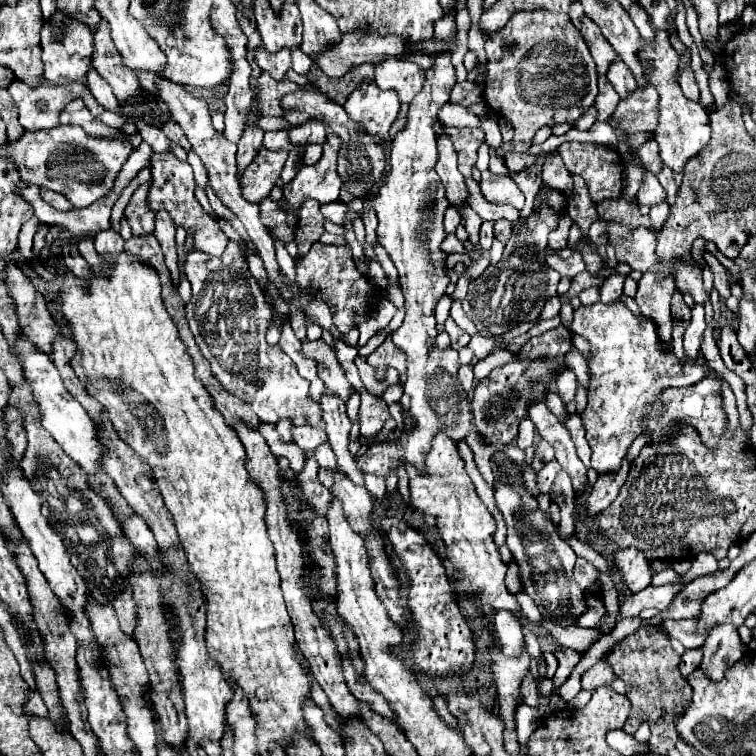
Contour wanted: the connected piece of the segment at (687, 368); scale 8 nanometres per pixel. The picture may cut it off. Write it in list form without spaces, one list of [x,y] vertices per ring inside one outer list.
[[[620,299],[612,303],[580,305],[574,309],[568,331],[584,335],[592,347],[592,361],[588,363],[588,407],[582,413],[586,439],[592,447],[592,467],[598,473],[618,471],[628,447],[646,427],[646,405],[652,405],[662,389],[686,387],[704,379],[706,361],[698,357],[698,361],[688,359],[686,365],[680,365],[674,353],[660,345],[654,321],[634,317]]]

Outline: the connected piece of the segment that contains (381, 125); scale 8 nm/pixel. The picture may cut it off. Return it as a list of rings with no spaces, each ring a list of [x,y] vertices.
[[[362,83],[348,97],[344,109],[366,129],[366,133],[378,135],[384,143],[392,143],[390,127],[400,111],[396,91],[380,91],[376,83]]]

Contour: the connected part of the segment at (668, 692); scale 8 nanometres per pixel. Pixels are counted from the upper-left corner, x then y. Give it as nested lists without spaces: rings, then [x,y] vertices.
[[[644,627],[636,635],[628,637],[622,641],[622,653],[620,645],[606,655],[606,661],[612,665],[614,673],[630,683],[630,703],[632,703],[632,713],[630,721],[626,723],[624,731],[628,733],[628,725],[632,725],[632,719],[636,721],[646,721],[652,729],[650,737],[650,751],[658,755],[666,755],[674,747],[674,739],[678,739],[674,719],[680,715],[692,701],[692,687],[688,685],[686,679],[682,679],[678,665],[680,665],[680,655],[670,645],[670,637],[654,627]]]

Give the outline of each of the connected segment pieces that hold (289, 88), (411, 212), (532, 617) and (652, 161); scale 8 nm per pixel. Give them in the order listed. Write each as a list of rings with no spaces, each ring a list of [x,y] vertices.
[[[262,73],[262,77],[258,77],[258,103],[260,103],[260,113],[262,115],[282,115],[282,107],[280,107],[280,99],[286,93],[294,93],[298,91],[298,85],[284,79],[280,83],[276,83],[268,73]]]
[[[434,53],[430,57],[434,61],[434,67],[426,71],[424,89],[410,105],[406,129],[400,131],[392,143],[390,171],[384,177],[384,185],[376,191],[376,233],[380,237],[378,243],[388,251],[390,259],[394,261],[406,297],[406,319],[392,333],[392,341],[408,355],[408,379],[404,383],[404,393],[412,399],[408,413],[414,421],[414,427],[408,431],[408,435],[406,431],[402,431],[400,445],[396,445],[394,437],[390,435],[388,441],[372,443],[368,451],[358,459],[358,467],[364,473],[376,473],[384,479],[390,473],[396,473],[398,467],[406,463],[416,467],[422,475],[422,471],[426,471],[426,453],[430,451],[430,445],[438,431],[444,431],[454,443],[462,441],[464,435],[472,431],[468,393],[458,381],[458,351],[454,351],[452,347],[436,347],[438,331],[434,321],[434,307],[448,285],[448,277],[444,273],[446,253],[440,251],[440,243],[446,237],[442,221],[444,211],[448,209],[448,199],[442,189],[442,181],[438,181],[438,173],[434,173],[434,165],[438,161],[438,147],[432,123],[438,119],[440,107],[448,101],[450,89],[456,83],[456,75],[450,53]]]
[[[521,585],[519,592],[515,596],[521,606],[522,613],[528,618],[528,620],[535,624],[541,624],[541,613],[527,594],[524,586]]]
[[[648,141],[646,145],[638,147],[638,157],[642,159],[642,165],[652,171],[654,175],[658,175],[662,171],[662,159],[660,159],[660,153],[658,153],[658,145],[654,145],[654,141]]]

